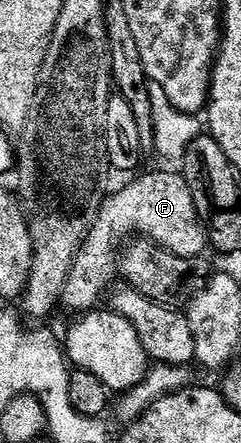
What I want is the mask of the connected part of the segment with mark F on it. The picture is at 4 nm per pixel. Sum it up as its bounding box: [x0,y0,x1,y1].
[67,170,207,306]

